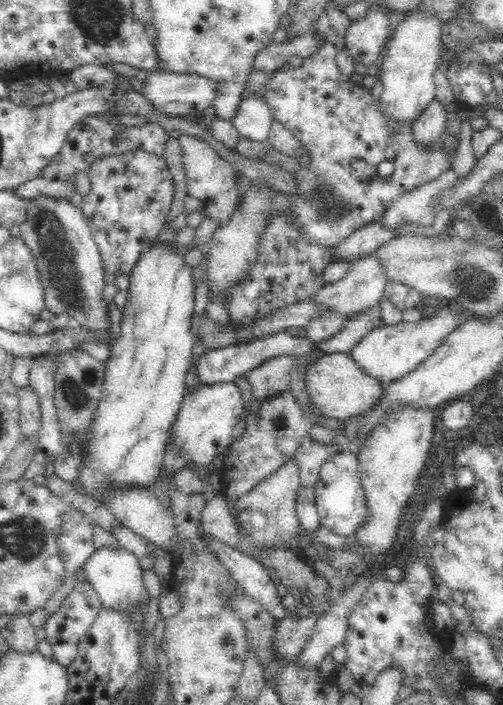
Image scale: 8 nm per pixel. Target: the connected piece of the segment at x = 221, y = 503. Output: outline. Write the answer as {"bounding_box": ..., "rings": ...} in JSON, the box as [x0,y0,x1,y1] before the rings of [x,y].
{"bounding_box":[199,490,240,549],"rings":[[[222,490],[210,498],[204,498],[199,520],[201,529],[210,540],[236,549],[236,542],[240,535],[237,518],[232,515],[229,498]]]}

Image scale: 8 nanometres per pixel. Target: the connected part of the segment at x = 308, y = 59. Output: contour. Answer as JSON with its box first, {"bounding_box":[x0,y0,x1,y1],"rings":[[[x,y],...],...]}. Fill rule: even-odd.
{"bounding_box":[232,3,451,246],"rings":[[[329,3],[312,30],[310,50],[303,57],[302,64],[296,67],[284,64],[268,74],[264,86],[257,91],[257,95],[268,105],[271,116],[289,128],[304,146],[310,162],[306,166],[298,166],[296,172],[288,172],[290,186],[287,190],[260,185],[258,180],[232,168],[232,179],[236,185],[235,212],[247,215],[245,202],[262,199],[262,208],[254,214],[254,229],[264,228],[274,217],[286,217],[302,241],[311,245],[332,246],[352,230],[382,217],[385,210],[404,193],[436,182],[442,172],[451,166],[443,145],[441,150],[433,150],[432,153],[418,152],[414,141],[410,141],[411,129],[406,129],[397,141],[387,140],[386,125],[382,124],[382,115],[378,112],[378,100],[369,90],[342,74],[342,32],[351,21],[346,9]],[[352,160],[362,160],[374,171],[369,184],[355,177]],[[383,160],[390,160],[394,165],[393,173],[387,178],[377,173],[378,164]]]}

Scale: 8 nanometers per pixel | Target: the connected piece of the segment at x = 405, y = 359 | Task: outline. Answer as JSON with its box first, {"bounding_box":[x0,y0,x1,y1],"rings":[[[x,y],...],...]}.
{"bounding_box":[348,308,464,385],"rings":[[[443,308],[432,319],[422,319],[417,323],[400,321],[395,325],[384,324],[384,326],[380,326],[380,328],[366,334],[360,342],[348,352],[350,360],[354,361],[355,368],[362,371],[366,377],[374,378],[374,381],[378,381],[378,383],[382,385],[392,382],[392,380],[408,374],[410,370],[414,370],[414,367],[418,366],[418,363],[422,362],[423,358],[426,358],[426,356],[430,355],[431,352],[439,346],[442,338],[448,332],[451,332],[460,322],[464,321],[464,319],[459,321],[457,316],[458,314],[456,314],[456,312],[450,311],[449,308]]]}

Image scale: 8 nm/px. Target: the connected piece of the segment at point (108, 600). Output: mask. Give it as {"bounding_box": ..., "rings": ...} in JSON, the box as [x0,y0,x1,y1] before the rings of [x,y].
{"bounding_box":[84,546,151,656],"rings":[[[116,546],[95,549],[84,566],[86,580],[96,589],[103,608],[118,613],[118,617],[122,617],[122,621],[126,621],[134,629],[134,642],[135,648],[138,649],[138,656],[142,652],[139,648],[142,648],[144,642],[148,640],[148,628],[144,620],[146,620],[148,601],[151,599],[148,588],[144,586],[140,563],[141,559],[137,554],[124,547]]]}

